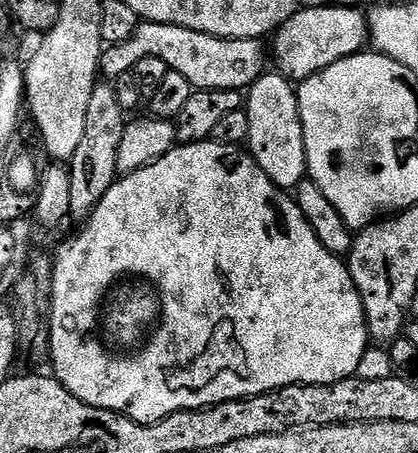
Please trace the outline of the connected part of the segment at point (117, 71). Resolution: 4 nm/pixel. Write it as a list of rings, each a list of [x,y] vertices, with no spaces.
[[[140,21],[133,36],[116,46],[107,46],[103,52],[101,74],[104,79],[122,79],[134,71],[137,60],[145,60],[149,56],[157,56],[157,60],[165,60],[168,71],[180,73],[191,85],[192,91],[200,90],[238,90],[246,91],[265,73],[263,66],[264,43],[258,38],[214,38],[201,32],[193,32],[193,28],[181,28],[177,24],[157,24]]]

